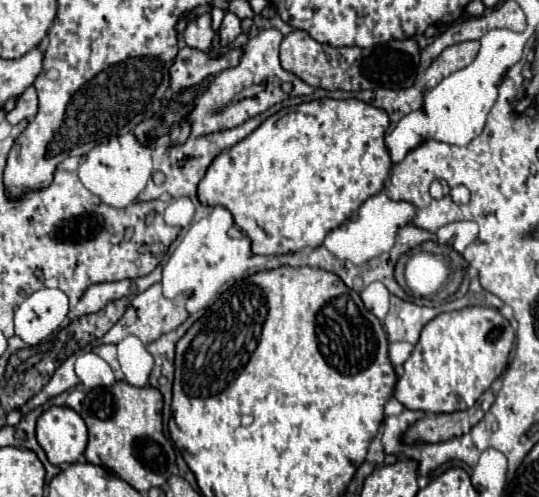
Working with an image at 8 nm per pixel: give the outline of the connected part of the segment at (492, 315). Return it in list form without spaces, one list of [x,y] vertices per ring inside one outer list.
[[[465,307],[431,319],[417,341],[395,385],[395,399],[407,409],[453,413],[469,409],[503,373],[515,343],[511,323],[491,307]]]

